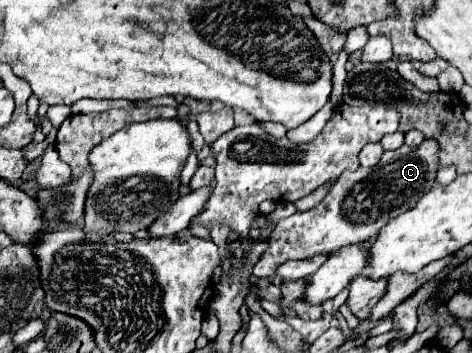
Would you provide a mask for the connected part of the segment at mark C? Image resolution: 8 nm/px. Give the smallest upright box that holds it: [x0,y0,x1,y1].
[253,139,439,277]

